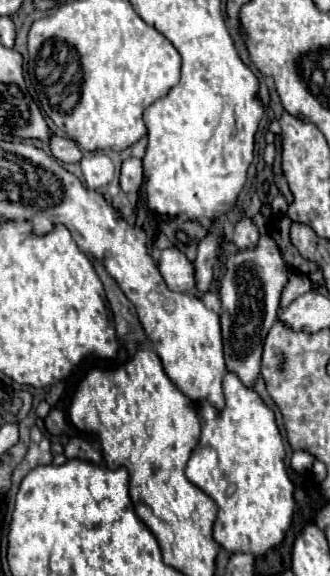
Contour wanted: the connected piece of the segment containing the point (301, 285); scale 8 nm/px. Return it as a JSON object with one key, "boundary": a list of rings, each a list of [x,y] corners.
{"boundary":[[[292,273],[288,285],[282,291],[280,307],[286,309],[286,305],[290,305],[290,301],[294,301],[296,297],[300,297],[302,293],[306,293],[310,289],[312,289],[312,285],[310,285],[310,279],[308,277],[302,277],[302,273]]]}

